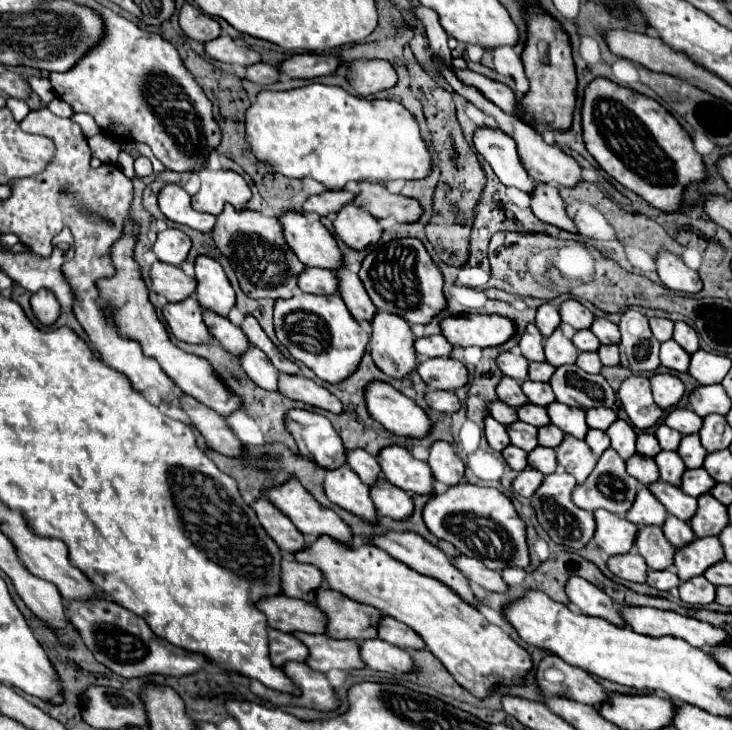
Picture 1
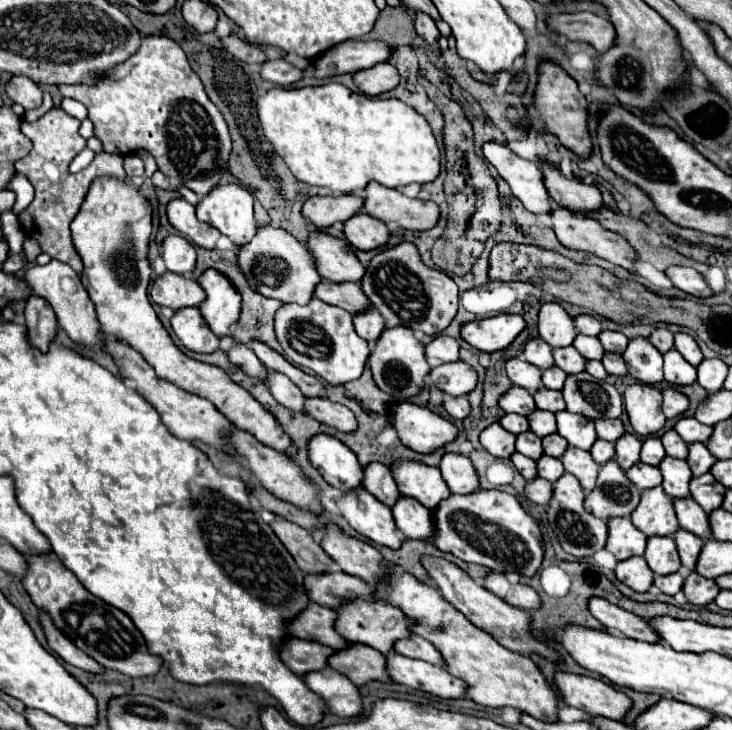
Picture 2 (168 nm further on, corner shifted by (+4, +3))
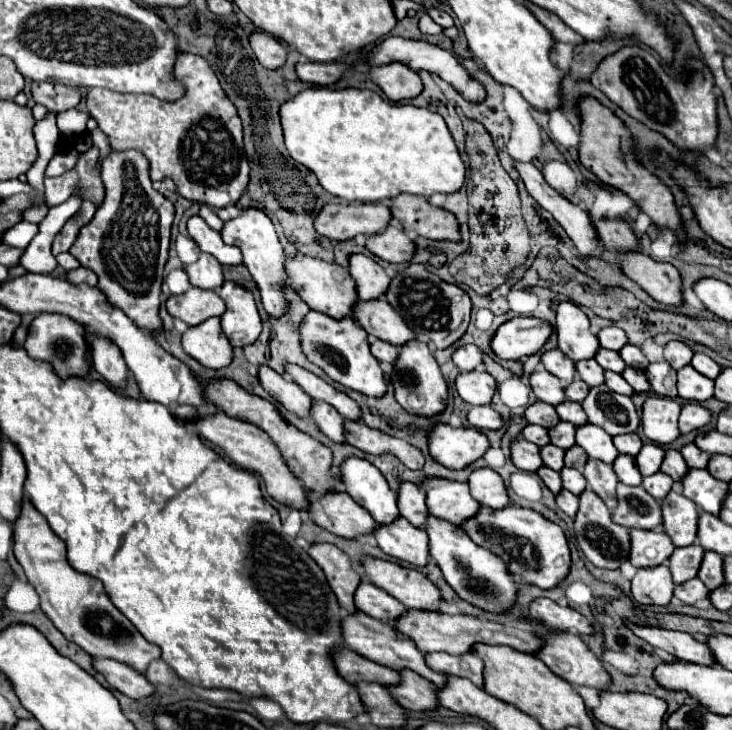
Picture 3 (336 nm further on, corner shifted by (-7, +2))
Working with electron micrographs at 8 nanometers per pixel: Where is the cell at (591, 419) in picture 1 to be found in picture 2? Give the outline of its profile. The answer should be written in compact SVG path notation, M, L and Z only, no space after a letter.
M598 418L598 420L594 420L594 426L598 432L598 438L608 440L608 442L616 442L624 434L624 426L622 426L620 418L614 418L614 420Z

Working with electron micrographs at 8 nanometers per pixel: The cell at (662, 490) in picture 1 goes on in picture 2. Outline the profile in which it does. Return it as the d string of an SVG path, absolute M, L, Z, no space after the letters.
M674 498L672 500L680 528L694 532L696 536L710 538L708 534L708 514L692 498Z

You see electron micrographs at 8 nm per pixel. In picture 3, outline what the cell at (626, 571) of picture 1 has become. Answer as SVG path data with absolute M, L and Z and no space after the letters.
M657 565L655 569L639 569L631 581L633 599L639 605L669 605L673 589L675 583L671 581L671 571L667 565Z

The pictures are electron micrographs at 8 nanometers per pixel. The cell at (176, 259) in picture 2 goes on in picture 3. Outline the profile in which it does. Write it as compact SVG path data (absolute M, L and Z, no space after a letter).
M201 253L199 261L191 263L185 267L187 275L189 275L189 281L193 287L199 287L199 289L219 289L223 285L223 269L219 265L219 261L215 261L215 257L207 255L207 253Z

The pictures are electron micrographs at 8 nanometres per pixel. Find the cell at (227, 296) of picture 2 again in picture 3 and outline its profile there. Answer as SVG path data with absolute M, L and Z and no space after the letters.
M225 281L223 289L217 293L227 305L227 311L221 317L221 327L229 343L233 347L251 345L261 333L261 317L251 291Z

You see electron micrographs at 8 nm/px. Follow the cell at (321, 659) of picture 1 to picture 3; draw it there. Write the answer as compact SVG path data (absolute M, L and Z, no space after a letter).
M407 669L401 671L401 683L397 687L389 687L389 691L405 709L411 711L433 711L439 707L437 685Z

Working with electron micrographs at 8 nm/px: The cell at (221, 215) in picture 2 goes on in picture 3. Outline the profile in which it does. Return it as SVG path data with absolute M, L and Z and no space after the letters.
M245 209L237 219L231 219L225 223L221 235L227 245L235 245L241 249L241 253L245 257L245 267L249 269L249 273L253 275L253 281L259 287L261 303L263 303L267 315L271 315L275 319L283 317L289 309L289 301L285 297L285 287L289 285L289 277L285 273L287 257L283 253L279 239L277 239L271 219L259 209Z

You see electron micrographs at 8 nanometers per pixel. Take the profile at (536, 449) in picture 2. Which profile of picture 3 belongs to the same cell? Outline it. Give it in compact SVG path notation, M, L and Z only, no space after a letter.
M545 445L545 447L541 449L541 457L543 457L543 463L545 463L547 467L551 467L553 471L561 471L561 469L565 467L565 463L563 463L565 451L559 449L559 447L555 447L555 445Z

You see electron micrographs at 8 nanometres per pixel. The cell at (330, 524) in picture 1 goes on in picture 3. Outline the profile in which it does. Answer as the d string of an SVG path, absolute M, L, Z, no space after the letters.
M367 557L363 561L365 575L383 591L399 599L407 609L421 611L441 611L441 593L435 583L431 583L417 569L405 569L397 563Z

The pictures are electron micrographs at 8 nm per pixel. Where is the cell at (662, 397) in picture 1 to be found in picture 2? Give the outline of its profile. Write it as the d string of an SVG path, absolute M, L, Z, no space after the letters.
M668 386L662 390L662 396L664 396L664 404L662 404L662 410L666 414L666 418L674 418L678 414L682 414L686 408L688 408L688 398L676 390L674 386Z

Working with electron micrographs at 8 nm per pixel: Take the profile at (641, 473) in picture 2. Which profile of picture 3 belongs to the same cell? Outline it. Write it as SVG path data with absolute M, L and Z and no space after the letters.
M659 471L659 473L651 475L651 477L643 477L643 489L647 493L651 493L655 499L661 501L673 489L673 481L671 481L671 477L667 477L665 473Z

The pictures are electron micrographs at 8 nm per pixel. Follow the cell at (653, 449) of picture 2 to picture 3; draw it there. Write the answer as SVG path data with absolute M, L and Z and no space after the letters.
M669 449L669 451L667 451L667 457L665 457L663 465L661 465L661 471L667 473L675 483L681 483L683 477L685 477L685 473L687 473L687 469L689 469L689 467L687 467L687 463L683 461L683 455L681 455L679 451Z

